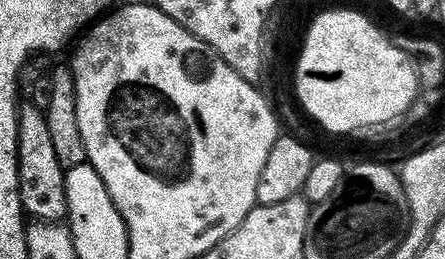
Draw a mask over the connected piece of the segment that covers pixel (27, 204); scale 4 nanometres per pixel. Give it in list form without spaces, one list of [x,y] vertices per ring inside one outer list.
[[[26,102],[18,109],[18,189],[22,211],[35,221],[66,220],[66,174],[56,158],[43,109]]]

